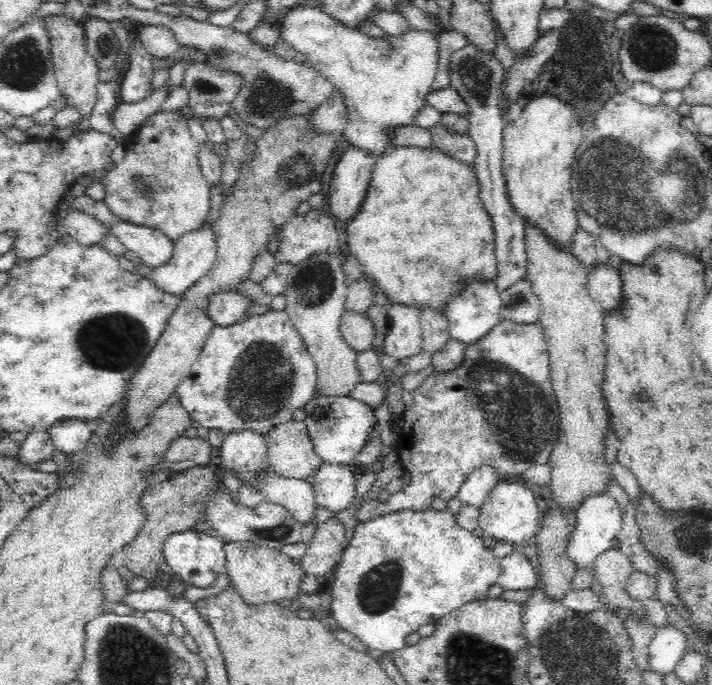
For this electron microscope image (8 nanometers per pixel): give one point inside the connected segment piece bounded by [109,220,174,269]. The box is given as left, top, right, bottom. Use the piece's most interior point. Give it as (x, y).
(154, 248)

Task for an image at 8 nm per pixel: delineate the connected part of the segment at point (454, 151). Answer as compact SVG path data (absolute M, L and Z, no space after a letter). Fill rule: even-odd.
M441 122L434 124L428 131L434 141L434 146L440 149L443 154L469 166L475 164L477 148L468 133L454 133L454 131L448 130Z

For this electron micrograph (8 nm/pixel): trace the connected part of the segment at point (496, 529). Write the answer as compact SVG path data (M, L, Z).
M499 482L491 493L484 499L479 508L479 524L483 534L500 538L509 544L523 546L534 539L539 529L538 517L541 515L536 496L527 488L526 484Z

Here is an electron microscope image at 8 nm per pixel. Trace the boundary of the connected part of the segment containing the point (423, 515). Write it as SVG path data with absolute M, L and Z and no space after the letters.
M447 509L437 510L398 510L388 512L388 514L378 515L371 518L365 523L356 523L354 533L348 546L342 548L339 561L336 563L336 570L332 573L331 582L331 616L344 630L352 633L354 637L360 640L361 644L366 645L367 649L371 648L389 655L403 650L405 648L405 640L409 634L416 633L420 626L424 624L435 625L445 614L460 608L464 604L472 601L481 601L488 594L490 585L496 583L498 573L498 558L493 555L492 549L484 547L482 537L475 536L472 531L466 530L458 524L458 517L450 513Z

